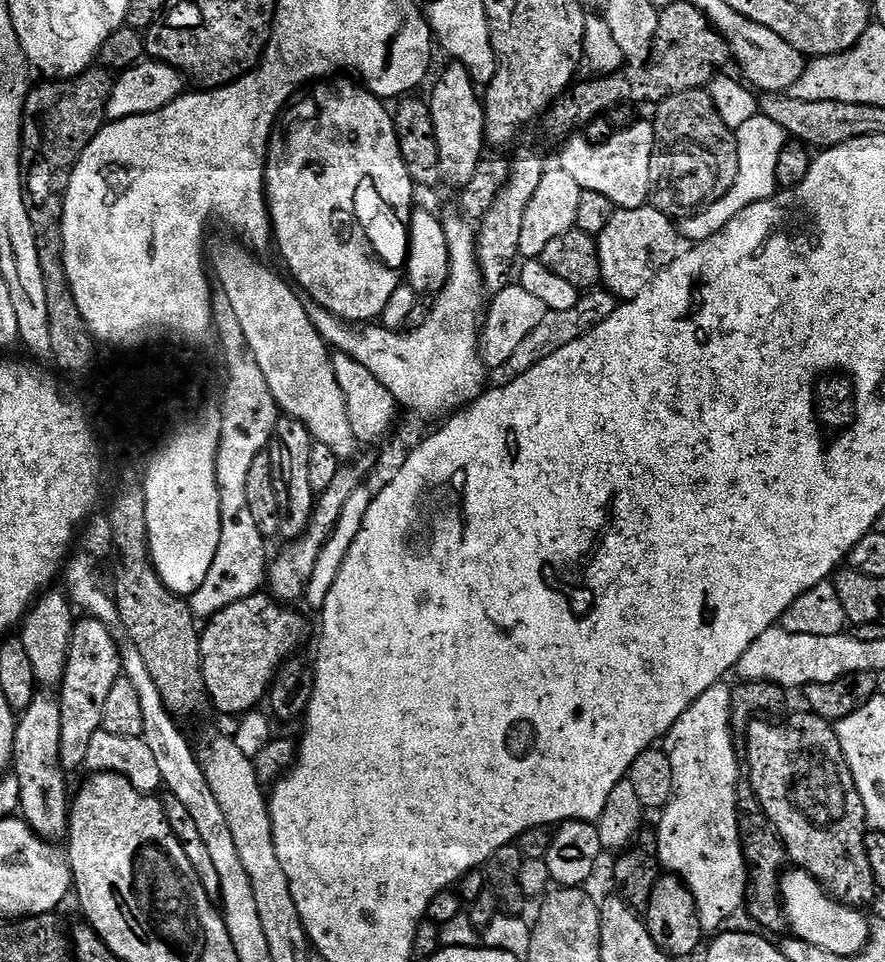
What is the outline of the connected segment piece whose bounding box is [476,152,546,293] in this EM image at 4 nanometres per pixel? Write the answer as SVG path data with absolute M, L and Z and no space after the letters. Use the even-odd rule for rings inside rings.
M524 152L510 164L508 183L496 196L494 206L479 221L476 233L476 257L480 260L480 271L484 274L485 285L493 293L503 290L509 283L508 275L513 275L520 256L522 242L522 218L526 214L526 206L530 206L530 198L534 198L534 190L538 190L538 182L542 182L546 171L546 163L536 152Z

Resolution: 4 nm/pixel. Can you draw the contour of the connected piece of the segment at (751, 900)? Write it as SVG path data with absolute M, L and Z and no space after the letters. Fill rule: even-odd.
M754 794L741 795L740 802L740 845L744 851L744 861L748 867L748 894L746 913L757 924L757 929L765 933L785 931L788 919L784 917L784 901L780 898L780 881L786 871L786 853L776 827L760 808Z

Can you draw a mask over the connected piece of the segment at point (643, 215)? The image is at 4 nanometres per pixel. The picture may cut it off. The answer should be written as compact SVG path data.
M645 206L642 208L622 208L610 218L606 230L598 237L600 246L600 278L603 287L621 301L630 302L655 276L660 275L665 268L674 263L678 255L678 228L672 217L662 214L657 208Z

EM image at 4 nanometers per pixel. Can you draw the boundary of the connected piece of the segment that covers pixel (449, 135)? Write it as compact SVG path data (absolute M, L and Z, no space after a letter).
M456 61L448 64L436 84L436 97L431 98L429 107L439 148L442 182L462 190L484 160L485 114L483 101L468 68Z

